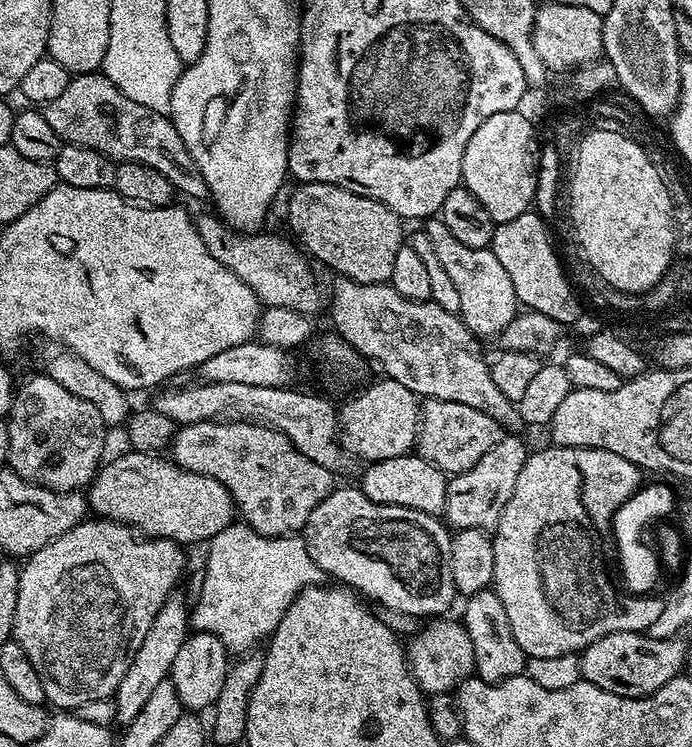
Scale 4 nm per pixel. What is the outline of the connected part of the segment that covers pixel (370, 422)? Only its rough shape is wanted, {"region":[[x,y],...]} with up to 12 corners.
{"region":[[380,378],[338,408],[340,443],[364,462],[407,456],[421,401]]}

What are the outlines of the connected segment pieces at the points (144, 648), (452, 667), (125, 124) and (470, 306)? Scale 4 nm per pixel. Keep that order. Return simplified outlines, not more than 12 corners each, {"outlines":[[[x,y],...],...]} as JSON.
{"outlines":[[[168,597],[115,690],[116,720],[134,722],[169,679],[189,634],[189,601]],[[432,618],[407,641],[420,691],[448,694],[475,673],[459,619]],[[100,72],[43,105],[64,144],[158,170],[192,200],[206,178],[171,119]],[[423,221],[458,289],[460,319],[499,337],[518,315],[514,286],[491,247],[458,242]]]}

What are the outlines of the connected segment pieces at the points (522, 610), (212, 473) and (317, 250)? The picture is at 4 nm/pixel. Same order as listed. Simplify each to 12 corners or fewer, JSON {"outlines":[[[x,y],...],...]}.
{"outlines":[[[533,451],[491,533],[491,587],[525,657],[647,633],[604,532],[641,469]],[[251,420],[177,427],[170,456],[243,523],[299,533],[334,474]],[[301,183],[286,224],[336,276],[387,284],[406,244],[390,206]]]}

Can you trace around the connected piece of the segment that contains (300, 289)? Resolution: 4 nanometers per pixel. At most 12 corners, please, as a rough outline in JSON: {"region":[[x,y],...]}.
{"region":[[195,217],[214,254],[264,308],[323,309],[313,261],[287,235]]}

